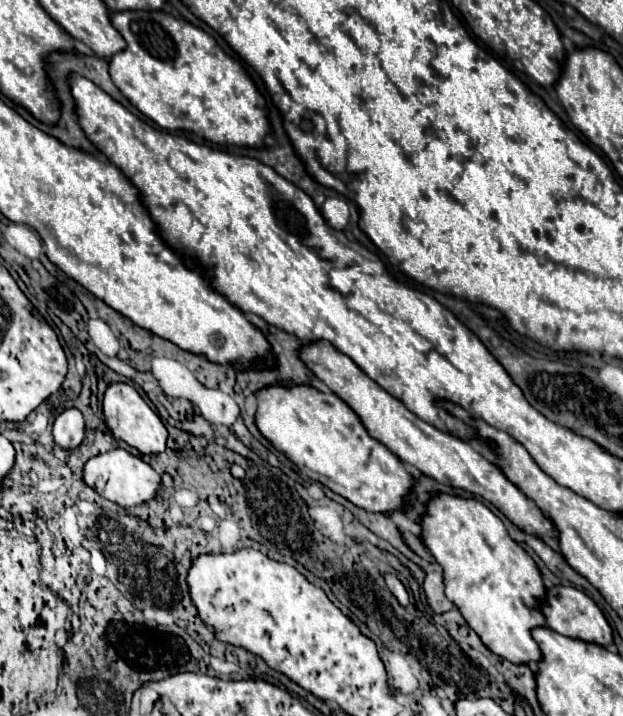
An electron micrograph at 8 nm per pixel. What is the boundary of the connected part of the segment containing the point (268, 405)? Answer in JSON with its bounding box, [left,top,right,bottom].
[256,385,414,511]

